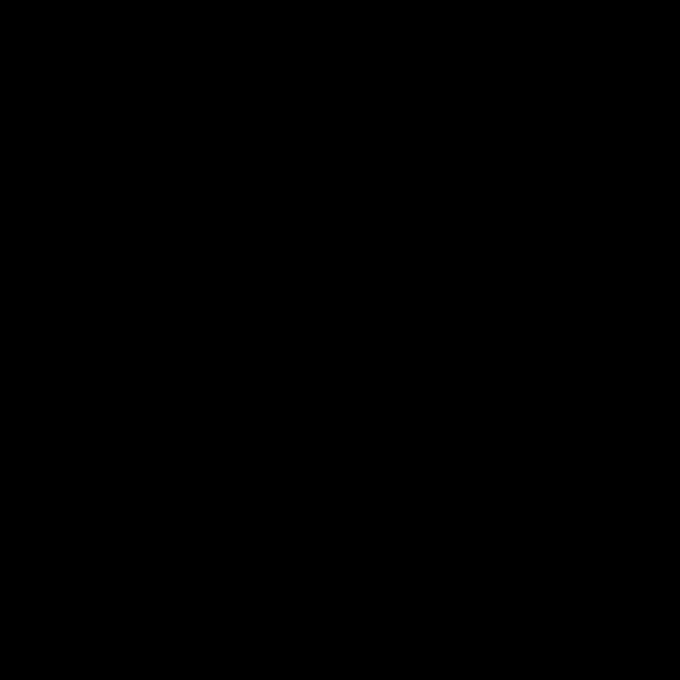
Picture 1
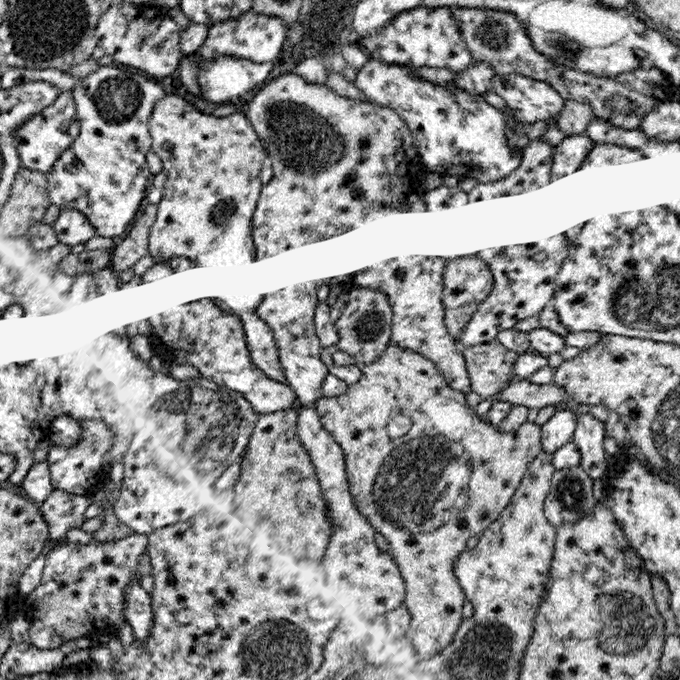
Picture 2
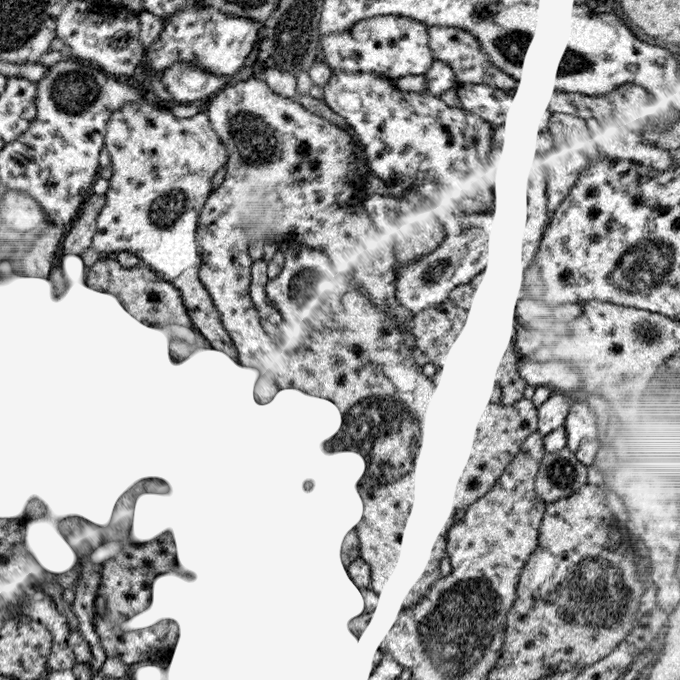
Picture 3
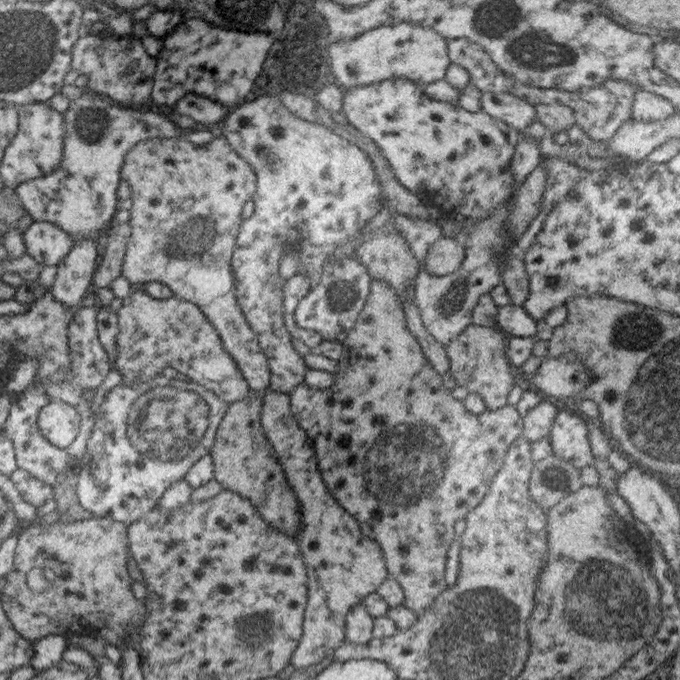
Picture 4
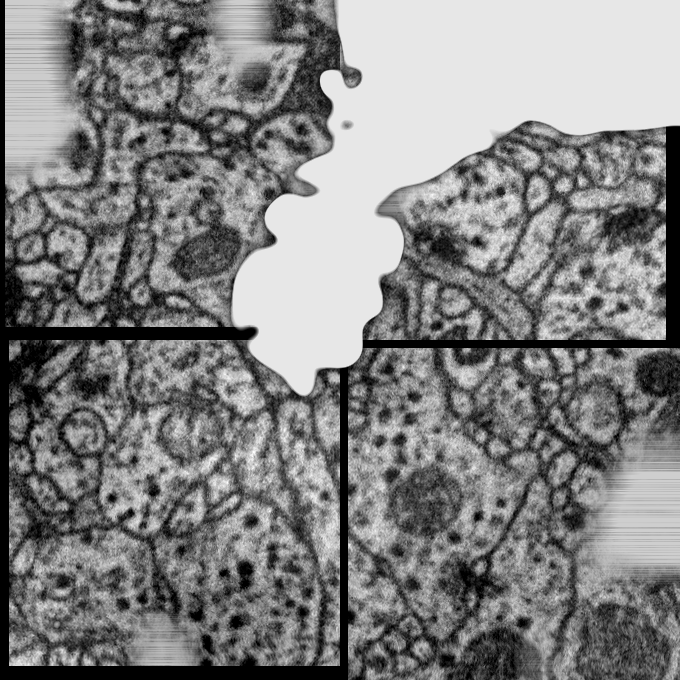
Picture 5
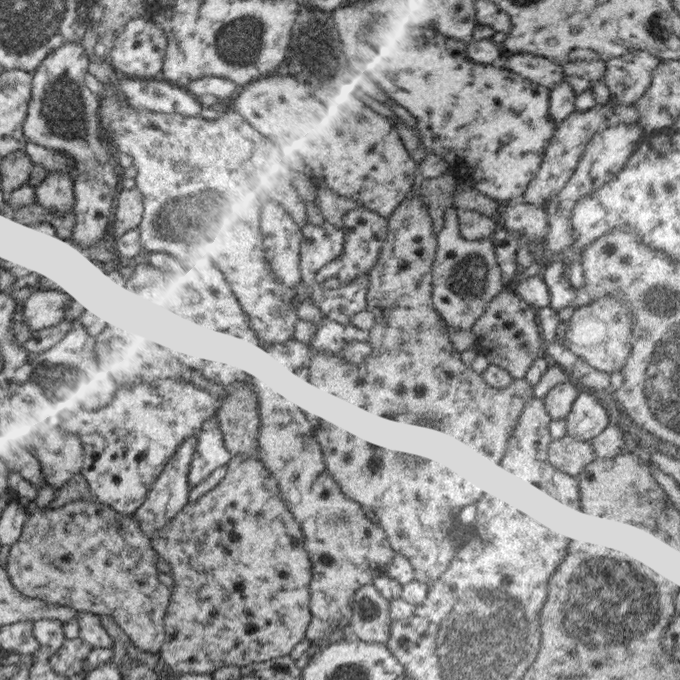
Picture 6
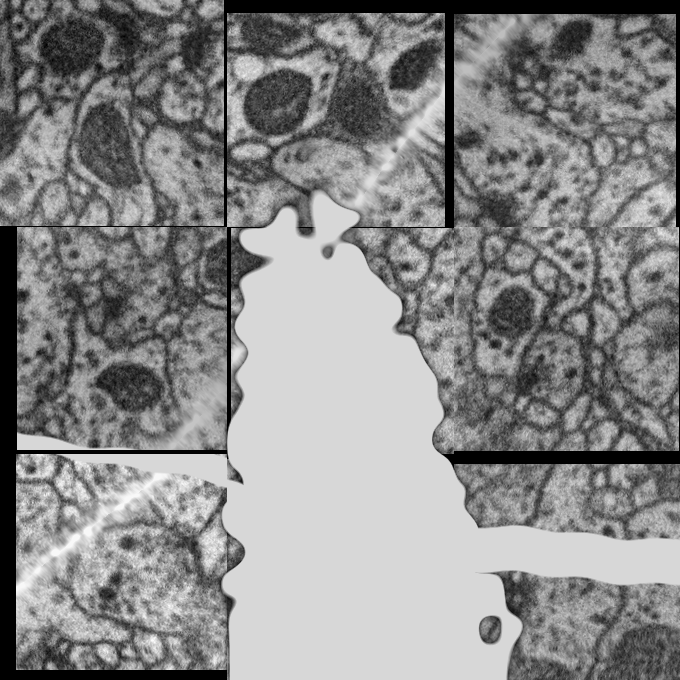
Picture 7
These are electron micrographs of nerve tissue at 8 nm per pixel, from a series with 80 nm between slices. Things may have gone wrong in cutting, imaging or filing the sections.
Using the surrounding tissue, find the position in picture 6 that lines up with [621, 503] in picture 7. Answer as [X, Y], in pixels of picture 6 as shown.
[580, 458]

